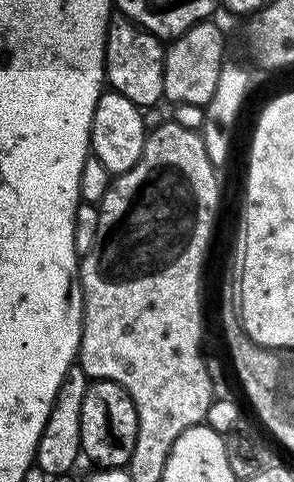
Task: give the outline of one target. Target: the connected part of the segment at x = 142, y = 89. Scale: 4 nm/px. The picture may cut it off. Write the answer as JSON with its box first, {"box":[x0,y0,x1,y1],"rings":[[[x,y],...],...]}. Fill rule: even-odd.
{"box":[104,16,165,108],"rings":[[[123,16],[109,21],[108,35],[104,41],[104,76],[107,85],[135,106],[147,108],[164,98],[162,72],[164,71],[165,43],[146,30],[141,30],[135,22]]]}

